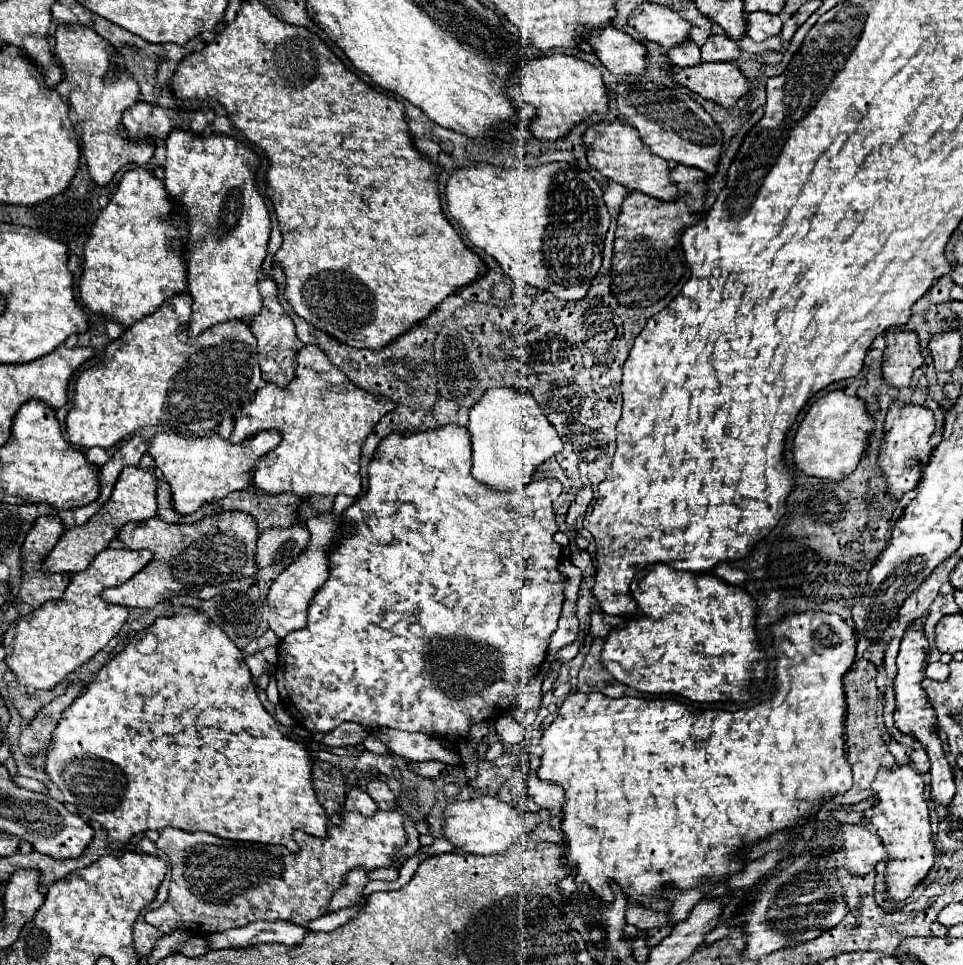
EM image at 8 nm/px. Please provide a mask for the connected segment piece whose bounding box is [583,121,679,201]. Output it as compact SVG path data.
M597 123L591 129L587 129L585 133L585 143L587 143L587 161L593 169L597 169L603 177L621 183L623 187L631 189L631 191L639 191L645 195L651 195L655 199L661 201L675 201L679 197L679 189L677 183L669 177L671 169L669 163L661 157L657 157L655 153L651 153L651 149L639 141L639 133L637 129L633 129L631 125L621 125L621 123Z

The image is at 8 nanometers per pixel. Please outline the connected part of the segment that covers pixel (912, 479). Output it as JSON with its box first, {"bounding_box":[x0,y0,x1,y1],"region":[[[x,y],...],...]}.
{"bounding_box":[881,401,935,499],"region":[[[899,401],[891,403],[885,419],[885,445],[881,455],[881,469],[885,477],[891,477],[893,499],[901,499],[907,491],[917,487],[917,481],[921,479],[921,469],[925,467],[925,461],[929,461],[929,453],[933,453],[935,449],[929,443],[933,431],[935,431],[935,419],[927,407]]]}

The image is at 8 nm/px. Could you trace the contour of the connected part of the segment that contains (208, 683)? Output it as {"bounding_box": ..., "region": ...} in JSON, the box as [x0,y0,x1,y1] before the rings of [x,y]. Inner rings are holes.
{"bounding_box":[45,607,329,851],"region":[[[183,607],[173,617],[159,617],[149,629],[142,631],[136,640],[125,647],[123,653],[115,655],[107,665],[101,667],[97,677],[87,685],[87,689],[63,711],[59,725],[51,733],[51,745],[45,755],[45,773],[47,777],[61,789],[65,803],[71,803],[81,815],[89,821],[97,821],[107,831],[107,843],[111,849],[121,849],[131,835],[155,829],[161,831],[165,827],[177,827],[183,831],[205,831],[223,839],[233,841],[251,841],[251,843],[269,843],[269,845],[285,845],[289,851],[295,851],[293,831],[301,829],[313,837],[327,835],[329,817],[325,809],[319,805],[313,783],[311,783],[311,755],[303,743],[287,739],[279,733],[277,721],[263,709],[253,677],[245,663],[243,651],[223,633],[205,613]],[[95,759],[103,761],[103,765],[95,765]]]}

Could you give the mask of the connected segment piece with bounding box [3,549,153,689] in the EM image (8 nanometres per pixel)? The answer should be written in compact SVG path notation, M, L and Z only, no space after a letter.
M103 549L85 571L71 577L63 599L47 601L39 607L39 611L15 621L3 637L3 647L7 653L7 667L17 675L17 681L37 689L53 689L69 673L99 653L121 631L129 615L127 607L105 603L101 599L101 591L125 583L151 559L153 553L147 549Z

